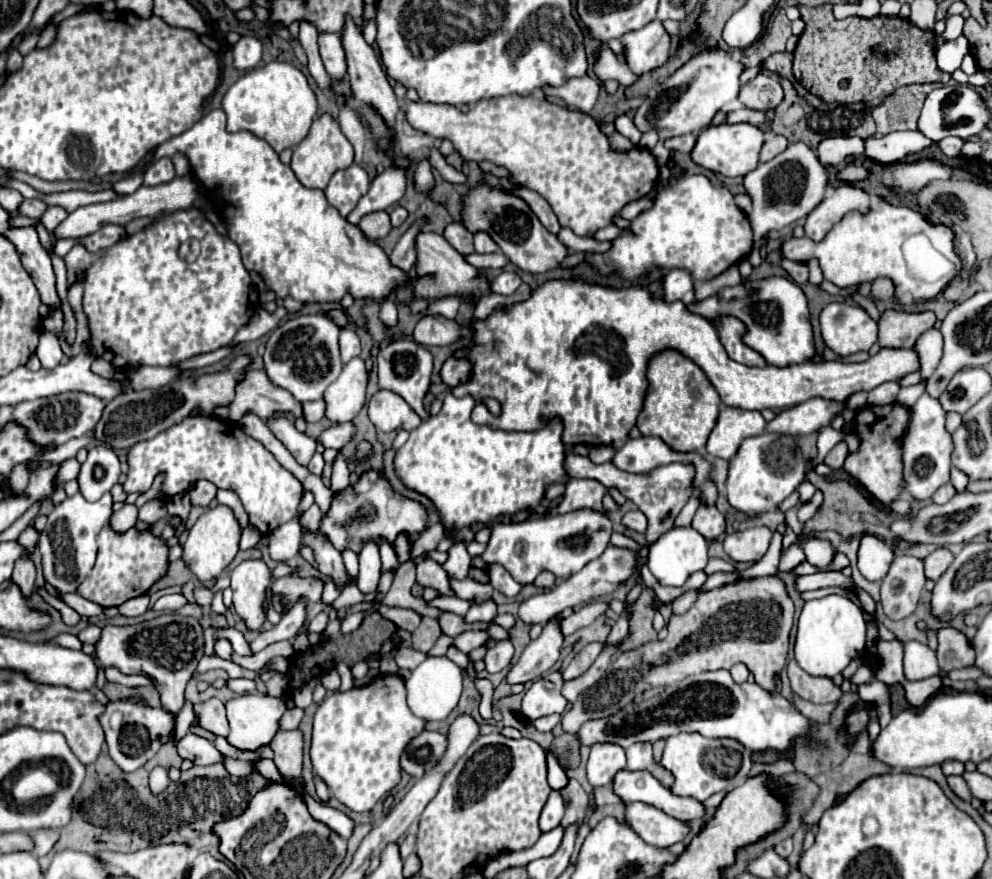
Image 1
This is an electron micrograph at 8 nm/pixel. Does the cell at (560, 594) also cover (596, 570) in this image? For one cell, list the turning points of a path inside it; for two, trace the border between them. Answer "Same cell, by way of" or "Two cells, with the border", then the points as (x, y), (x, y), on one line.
Same cell, by way of (579, 588)

